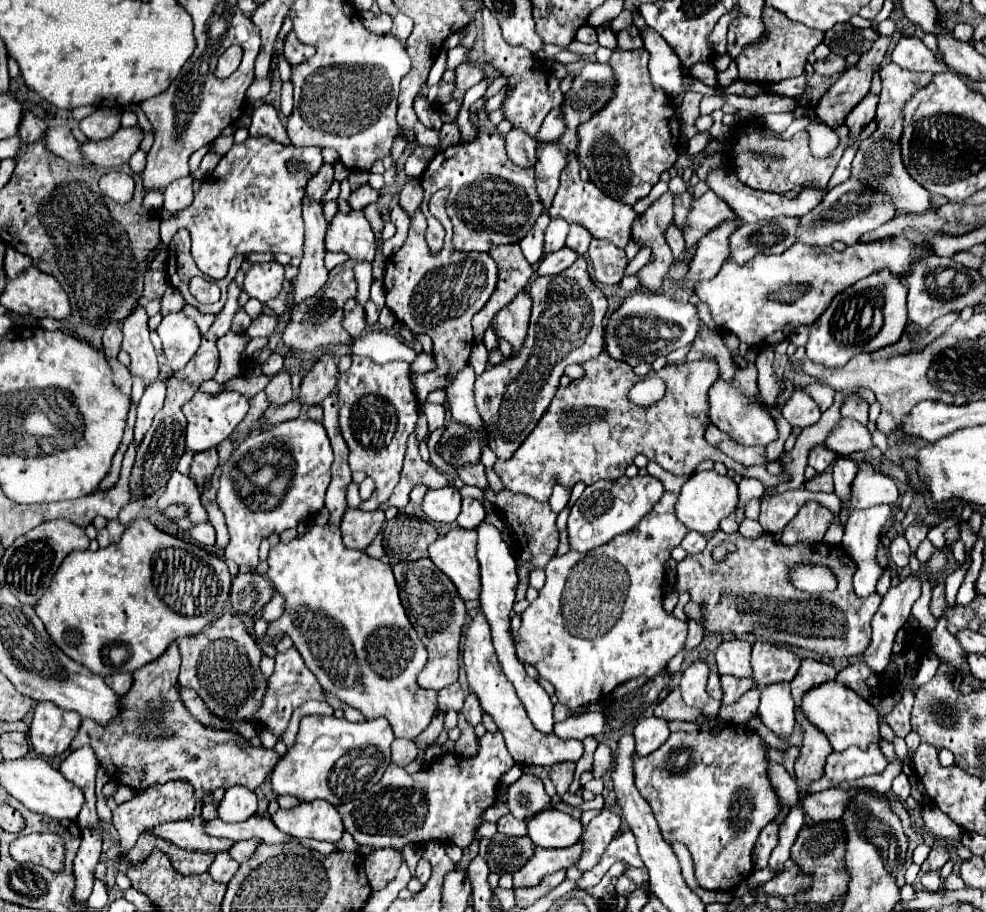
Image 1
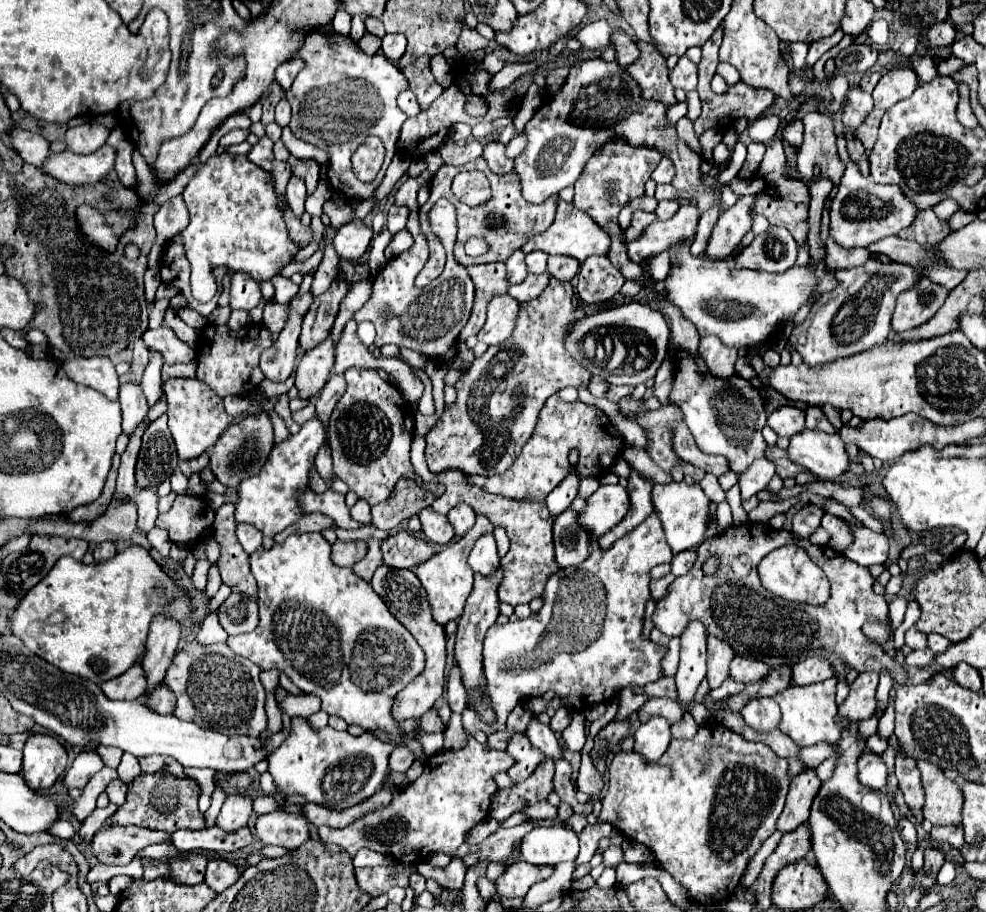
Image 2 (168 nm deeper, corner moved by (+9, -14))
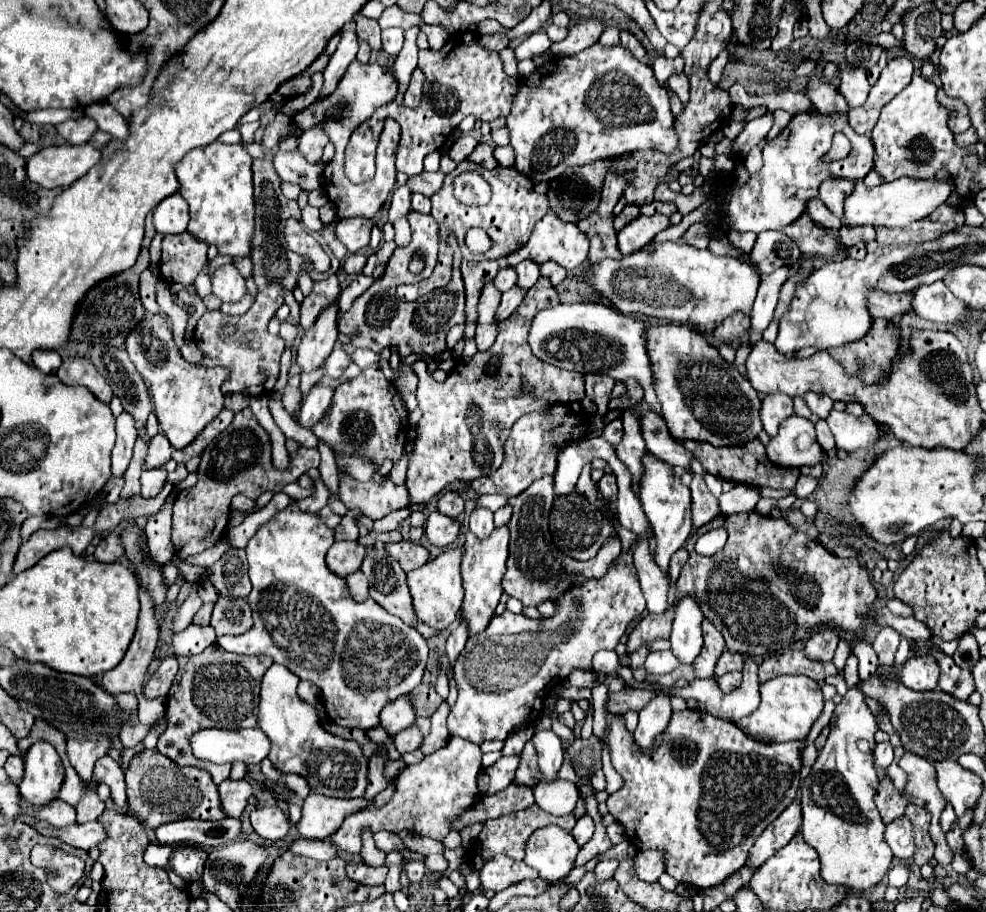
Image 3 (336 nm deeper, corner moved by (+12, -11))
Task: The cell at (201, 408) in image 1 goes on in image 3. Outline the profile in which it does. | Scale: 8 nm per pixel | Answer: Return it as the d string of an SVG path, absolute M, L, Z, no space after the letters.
M145 314L145 320L129 332L125 346L135 368L149 382L163 434L173 448L185 448L223 410L221 384L229 378L229 368L205 368L187 362L175 346L169 318L163 314Z

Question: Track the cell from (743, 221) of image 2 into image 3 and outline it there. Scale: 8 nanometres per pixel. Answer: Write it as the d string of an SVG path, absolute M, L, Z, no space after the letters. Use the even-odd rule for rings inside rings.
M801 112L791 118L791 122L765 144L763 148L763 166L759 172L749 174L749 180L731 192L727 222L731 228L741 232L765 232L765 230L781 230L793 224L807 208L807 202L813 200L819 192L819 184L829 178L847 178L847 180L863 180L873 168L873 140L869 136L861 136L853 132L843 112ZM843 132L851 142L851 152L847 158L837 162L821 162L831 148L833 134Z

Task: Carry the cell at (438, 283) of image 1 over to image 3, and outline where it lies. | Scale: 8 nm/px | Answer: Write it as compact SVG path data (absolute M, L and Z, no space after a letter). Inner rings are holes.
M411 212L411 242L403 248L397 248L391 256L385 276L375 280L365 294L361 294L353 306L343 314L343 320L339 320L339 332L353 336L351 346L353 348L369 348L373 352L381 352L387 346L395 346L399 350L401 360L415 352L427 352L431 358L439 358L447 350L445 336L455 324L465 324L465 288L461 280L461 252L455 242L455 238L449 240L449 244L455 248L455 278L453 284L449 284L443 290L437 290L425 298L419 298L415 302L403 302L395 294L395 288L399 284L407 282L421 282L429 278L433 273L438 259L439 248L439 226L431 216L423 216L419 212ZM413 214L413 216L411 216ZM437 232L437 234L435 234ZM415 250L421 250L424 256L425 270L421 274L409 272L409 260Z

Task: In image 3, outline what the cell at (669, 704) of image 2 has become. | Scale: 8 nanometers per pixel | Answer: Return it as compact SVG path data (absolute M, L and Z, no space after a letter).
M619 690L619 692L609 692L607 698L607 712L611 714L625 714L627 710L641 710L645 708L645 704L653 698L655 694L651 690Z

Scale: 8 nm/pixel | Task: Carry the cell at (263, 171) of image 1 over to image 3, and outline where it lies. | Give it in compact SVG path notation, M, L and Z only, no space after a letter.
M213 142L189 152L175 168L181 184L179 194L187 200L191 210L189 232L207 242L215 244L219 252L233 258L247 256L251 252L251 238L255 230L255 200L251 180L251 156L241 144Z

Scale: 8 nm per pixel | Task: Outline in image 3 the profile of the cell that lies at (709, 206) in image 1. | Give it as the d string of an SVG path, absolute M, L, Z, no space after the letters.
M661 214L653 216L637 216L637 220L629 222L623 230L617 232L617 246L621 254L633 254L637 248L647 246L657 232L669 228L669 218Z

